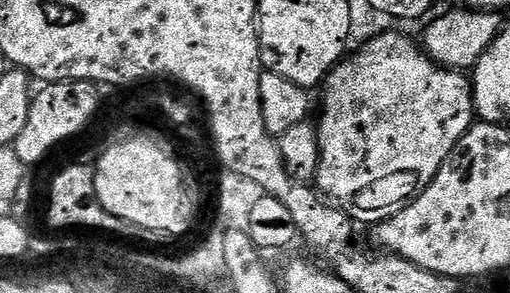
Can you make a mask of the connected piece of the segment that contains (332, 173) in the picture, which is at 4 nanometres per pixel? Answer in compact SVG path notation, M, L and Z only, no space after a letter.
M378 33L354 58L352 57L335 65L330 71L330 76L324 82L326 98L322 101L322 118L316 121L318 131L318 176L316 185L321 196L329 199L339 209L344 210L350 216L351 221L355 223L363 221L367 227L373 227L379 221L386 221L389 217L393 217L398 210L406 208L422 190L427 189L430 180L437 175L443 163L450 158L450 153L456 147L456 143L470 130L471 125L475 124L474 87L471 78L465 72L442 68L426 54L426 50L415 38L413 41L412 38L405 37L402 33Z

